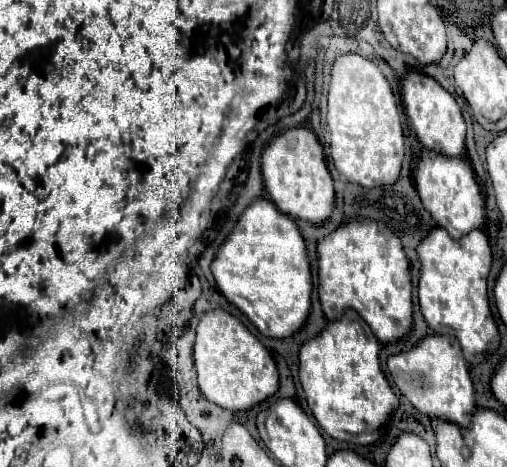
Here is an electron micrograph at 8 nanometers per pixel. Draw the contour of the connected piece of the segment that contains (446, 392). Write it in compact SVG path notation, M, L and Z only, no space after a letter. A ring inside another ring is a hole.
M428 335L412 351L392 355L388 359L388 371L400 393L422 415L456 423L462 429L470 427L476 401L468 363L462 355L462 349L458 347L458 339L452 335Z

